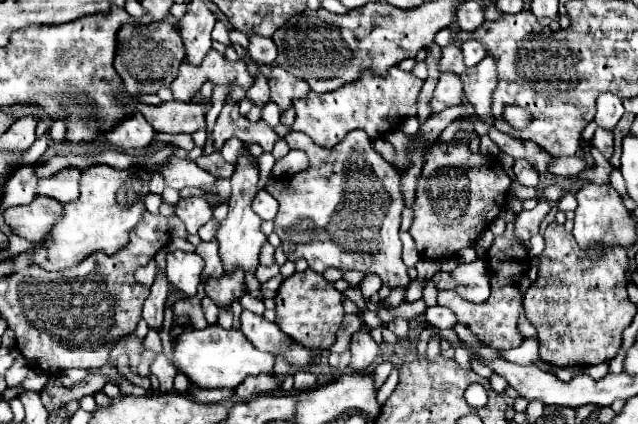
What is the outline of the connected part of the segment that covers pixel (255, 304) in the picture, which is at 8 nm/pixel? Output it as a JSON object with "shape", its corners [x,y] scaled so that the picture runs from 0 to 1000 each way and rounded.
{"shape":[[[387,689],[381,700],[378,700],[376,717],[381,729],[387,729],[403,743],[412,743],[415,733],[415,722],[412,712],[395,700],[390,689]]]}

